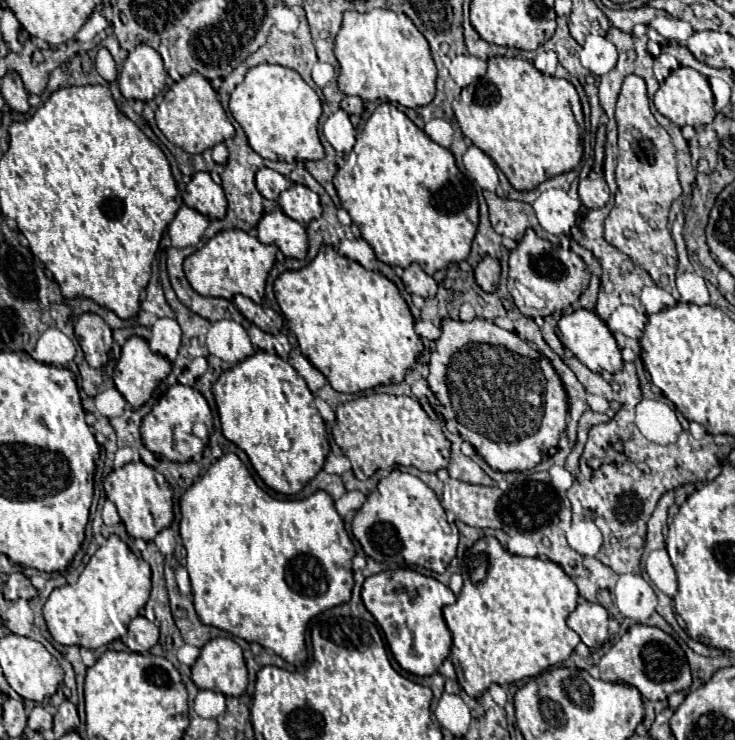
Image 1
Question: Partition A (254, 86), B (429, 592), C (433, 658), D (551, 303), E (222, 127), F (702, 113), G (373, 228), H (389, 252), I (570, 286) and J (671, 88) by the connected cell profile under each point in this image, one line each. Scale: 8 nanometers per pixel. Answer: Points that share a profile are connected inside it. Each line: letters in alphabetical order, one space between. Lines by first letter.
A
B C
D I
E
F J
G H

